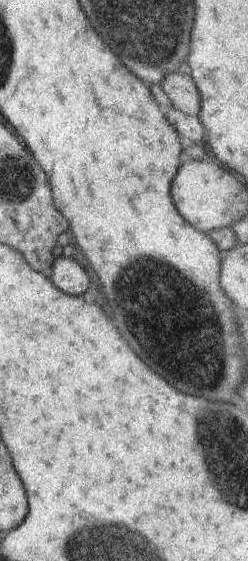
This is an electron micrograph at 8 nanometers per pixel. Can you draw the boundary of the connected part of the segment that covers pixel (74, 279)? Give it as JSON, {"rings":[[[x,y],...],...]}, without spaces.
{"rings":[[[57,257],[51,269],[53,284],[73,296],[84,294],[89,288],[89,277],[85,269],[75,259],[69,257]]]}

